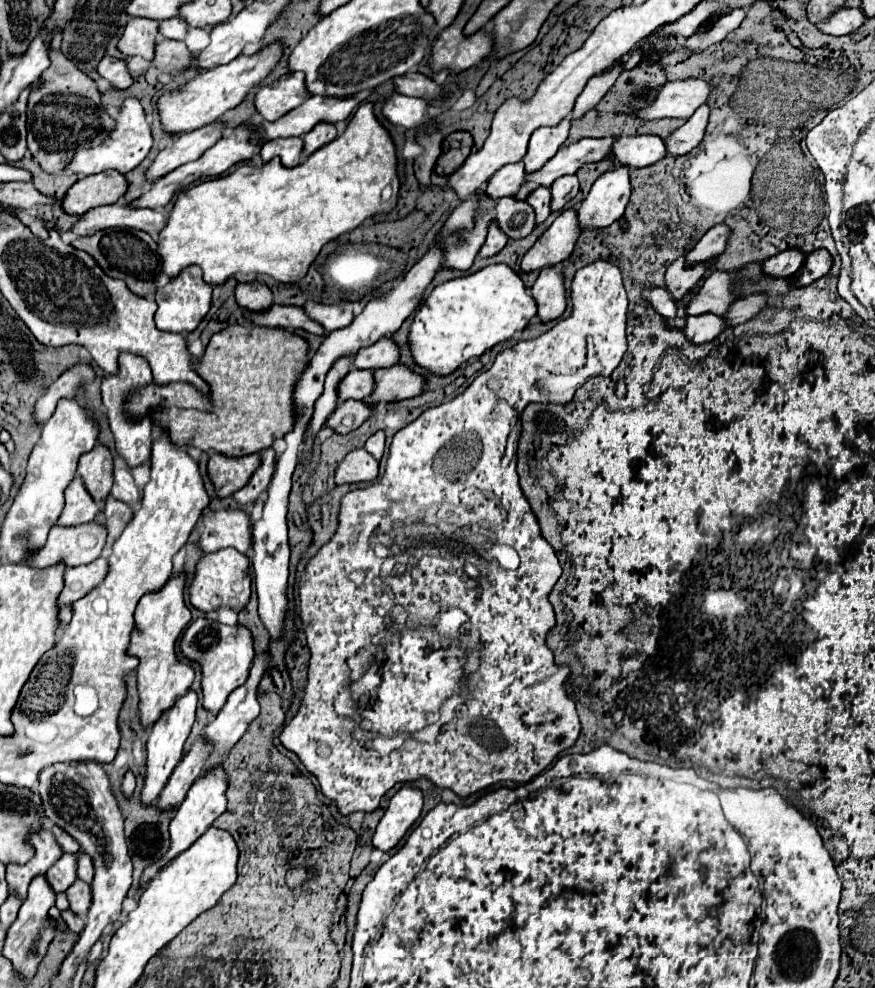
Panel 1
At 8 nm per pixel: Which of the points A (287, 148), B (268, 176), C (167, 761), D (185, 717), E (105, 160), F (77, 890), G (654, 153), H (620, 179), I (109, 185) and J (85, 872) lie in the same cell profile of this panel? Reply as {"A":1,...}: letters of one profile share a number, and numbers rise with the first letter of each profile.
{"A":1,"B":2,"C":3,"D":3,"E":4,"F":5,"G":6,"H":7,"I":8,"J":9}

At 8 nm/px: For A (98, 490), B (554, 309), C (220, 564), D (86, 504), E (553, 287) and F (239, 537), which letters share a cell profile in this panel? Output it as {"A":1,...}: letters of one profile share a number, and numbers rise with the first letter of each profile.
{"A":1,"B":2,"C":3,"D":4,"E":2,"F":5}

